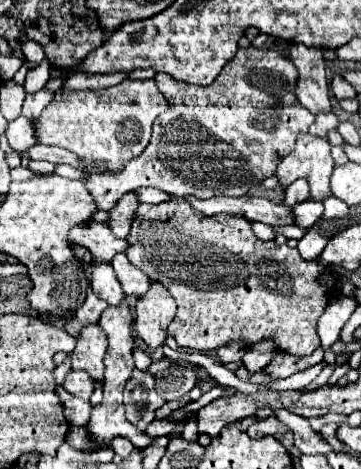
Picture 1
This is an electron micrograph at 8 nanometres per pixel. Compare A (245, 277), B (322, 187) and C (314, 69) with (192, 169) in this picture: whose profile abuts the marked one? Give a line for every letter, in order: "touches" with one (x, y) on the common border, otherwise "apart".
A: touches (178, 196)
B: touches (290, 152)
C: touches (297, 86)

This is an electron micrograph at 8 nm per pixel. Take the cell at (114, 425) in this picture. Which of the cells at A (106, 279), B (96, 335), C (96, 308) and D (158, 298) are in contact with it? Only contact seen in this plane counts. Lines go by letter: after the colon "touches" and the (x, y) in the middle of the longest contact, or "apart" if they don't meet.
A: touches (115, 305)
B: touches (105, 351)
C: touches (101, 313)
D: touches (132, 326)

